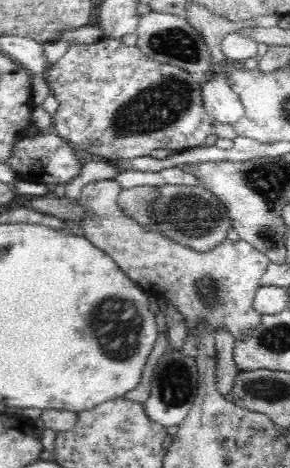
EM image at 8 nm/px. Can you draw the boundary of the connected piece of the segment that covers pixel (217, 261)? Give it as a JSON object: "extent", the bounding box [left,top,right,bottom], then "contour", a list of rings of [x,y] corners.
{"extent":[76,178,270,344],"contour":[[[113,178],[87,184],[77,199],[77,203],[84,210],[83,218],[76,221],[80,226],[80,233],[91,244],[105,251],[131,280],[142,285],[145,290],[157,288],[158,301],[175,306],[187,325],[187,336],[195,344],[198,343],[198,336],[202,330],[211,331],[213,336],[220,330],[229,331],[235,337],[235,344],[237,341],[248,339],[250,332],[259,328],[264,315],[255,307],[254,300],[270,262],[269,257],[241,239],[233,242],[226,238],[225,242],[205,252],[197,252],[174,243],[171,239],[165,238],[165,235],[141,226],[132,216],[127,216],[118,203],[121,192],[121,186]]]}

